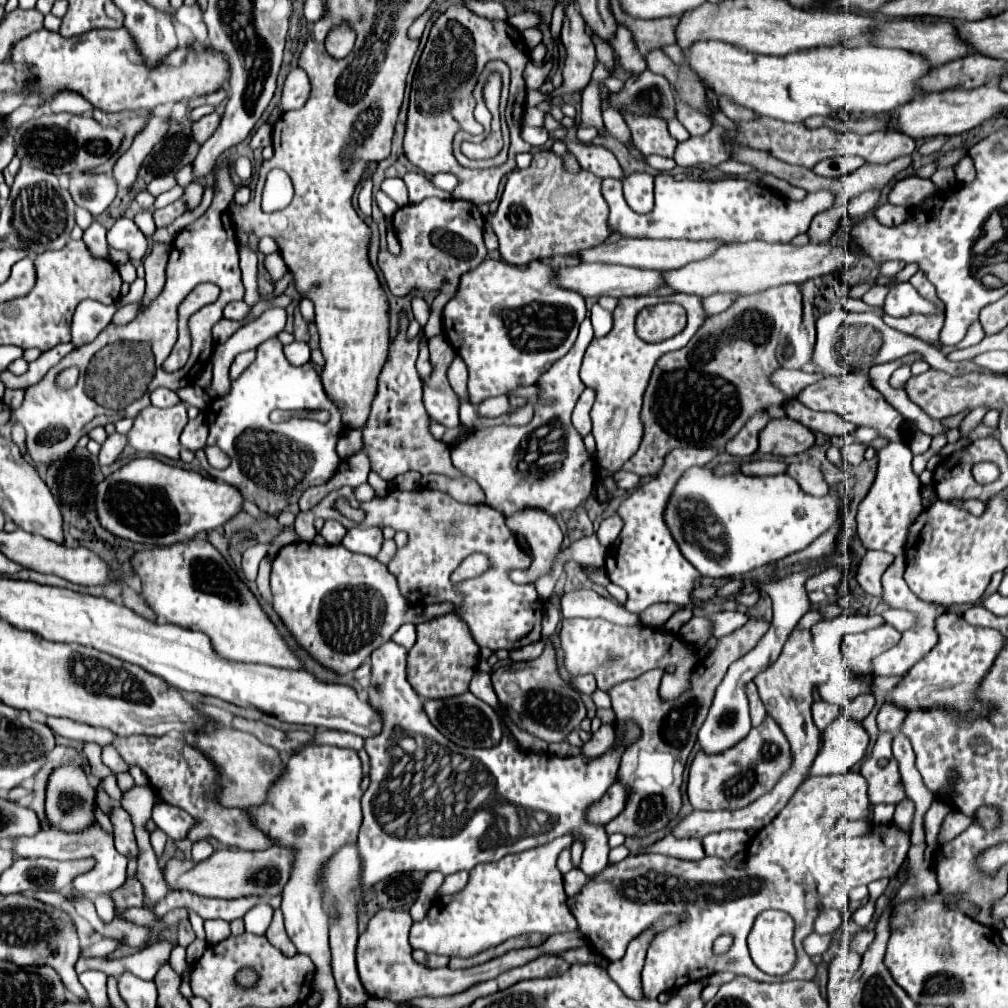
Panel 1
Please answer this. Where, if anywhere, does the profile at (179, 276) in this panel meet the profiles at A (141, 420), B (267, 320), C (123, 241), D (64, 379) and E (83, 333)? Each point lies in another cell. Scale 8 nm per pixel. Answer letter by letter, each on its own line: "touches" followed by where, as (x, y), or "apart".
A: touches (141, 410)
B: touches (212, 352)
C: apart
D: touches (66, 369)
E: touches (94, 339)

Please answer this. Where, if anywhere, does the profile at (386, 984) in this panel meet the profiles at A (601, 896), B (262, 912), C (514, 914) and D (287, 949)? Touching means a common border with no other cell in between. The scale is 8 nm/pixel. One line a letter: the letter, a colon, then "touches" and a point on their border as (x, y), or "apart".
A: touches (584, 936)
B: apart
C: touches (408, 937)
D: apart

